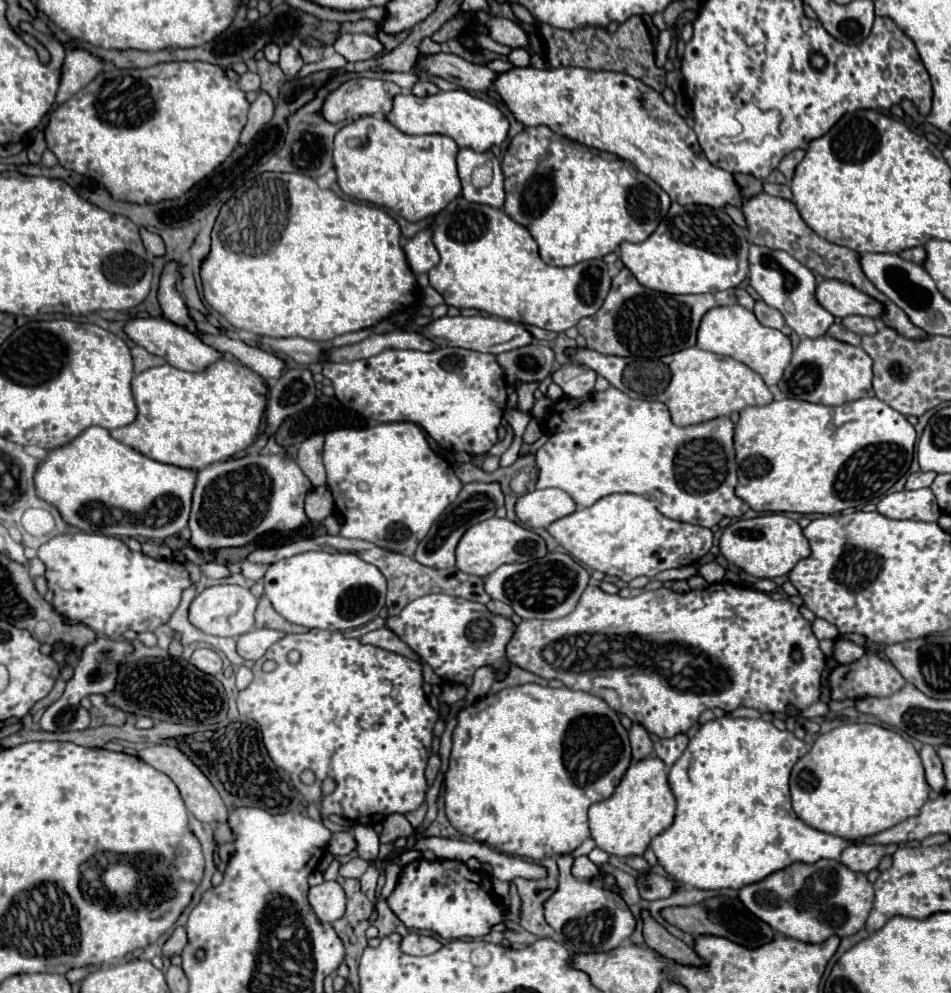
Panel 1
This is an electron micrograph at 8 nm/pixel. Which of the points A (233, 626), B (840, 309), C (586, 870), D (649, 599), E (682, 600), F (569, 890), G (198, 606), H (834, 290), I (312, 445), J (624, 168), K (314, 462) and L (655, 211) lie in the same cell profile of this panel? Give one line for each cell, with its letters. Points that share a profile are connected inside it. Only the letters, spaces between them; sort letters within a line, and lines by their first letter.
A G
B H
C
D E
F
I K
J L

